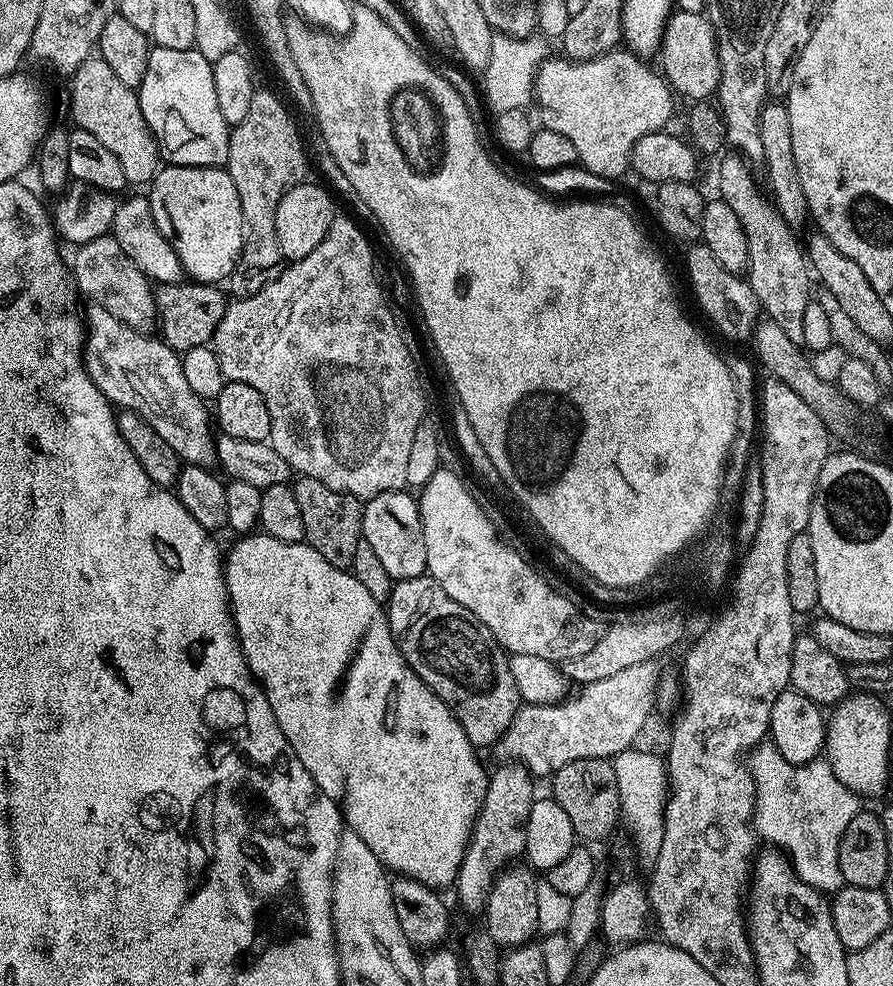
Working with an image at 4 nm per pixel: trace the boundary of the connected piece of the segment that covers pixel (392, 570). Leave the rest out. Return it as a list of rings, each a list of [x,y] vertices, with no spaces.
[[[397,490],[367,497],[360,530],[362,539],[370,546],[370,550],[374,550],[378,562],[382,562],[382,567],[386,574],[390,574],[393,582],[418,578],[427,573],[426,542],[422,534],[420,505],[411,491]]]

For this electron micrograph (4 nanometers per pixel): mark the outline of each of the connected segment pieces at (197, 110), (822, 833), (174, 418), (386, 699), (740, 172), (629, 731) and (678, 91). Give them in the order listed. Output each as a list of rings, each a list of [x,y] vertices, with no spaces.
[[[193,46],[186,50],[166,50],[149,47],[146,72],[138,89],[142,118],[160,149],[160,159],[165,165],[194,166],[195,168],[218,168],[228,163],[228,134],[230,125],[222,118],[218,107],[218,94],[214,90],[212,61]]]
[[[771,742],[756,745],[750,756],[752,777],[756,780],[756,814],[754,827],[761,841],[769,840],[769,845],[783,850],[792,862],[792,871],[806,886],[821,894],[835,894],[845,887],[842,866],[838,864],[838,846],[842,846],[842,834],[850,826],[850,818],[862,810],[861,797],[845,784],[838,782],[832,765],[827,759],[817,758],[808,764],[791,764],[779,753]]]
[[[92,306],[86,316],[86,339],[82,353],[84,368],[89,378],[100,388],[100,393],[105,396],[109,404],[120,410],[137,412],[174,450],[184,464],[198,464],[208,466],[216,459],[216,446],[214,436],[208,433],[208,420],[210,424],[210,412],[206,409],[205,401],[200,399],[194,390],[190,390],[190,382],[186,382],[186,374],[182,374],[181,353],[176,352],[164,343],[163,339],[152,334],[136,332],[130,326],[120,324],[114,314],[110,314],[105,308]]]
[[[244,534],[237,540],[240,541],[229,552],[227,549],[222,560],[224,585],[228,591],[232,620],[236,623],[236,636],[240,639],[244,661],[256,677],[256,683],[267,694],[270,710],[274,710],[274,718],[282,734],[290,742],[298,762],[306,766],[322,794],[326,794],[340,806],[344,821],[355,830],[358,838],[362,838],[362,842],[366,842],[366,846],[370,846],[370,850],[374,850],[374,854],[389,873],[409,876],[437,890],[451,889],[456,883],[456,875],[468,849],[468,839],[472,836],[476,815],[480,812],[488,789],[489,773],[484,772],[480,765],[480,760],[476,757],[479,756],[478,750],[470,742],[470,738],[466,738],[466,730],[462,730],[446,702],[435,696],[424,685],[422,678],[414,674],[406,658],[402,658],[388,625],[385,605],[374,599],[370,590],[366,590],[366,586],[362,586],[362,582],[358,582],[351,571],[330,566],[330,562],[326,562],[326,558],[322,558],[322,554],[318,554],[318,550],[314,550],[306,542],[291,544],[263,534]]]
[[[739,154],[728,155],[723,157],[725,160],[720,164],[720,192],[718,192],[718,196],[719,199],[726,202],[726,206],[730,206],[730,210],[734,210],[734,214],[738,214],[738,222],[742,222],[742,230],[746,234],[746,250],[748,251],[748,271],[746,273],[748,285],[754,290],[756,301],[759,302],[763,315],[767,319],[778,322],[778,326],[782,326],[782,330],[786,330],[786,335],[795,344],[803,345],[802,317],[806,311],[806,306],[810,303],[810,292],[808,296],[810,265],[806,259],[805,249],[802,247],[801,241],[799,244],[792,237],[795,236],[793,229],[788,227],[787,222],[777,212],[773,201],[766,195],[758,176],[758,181],[756,181],[755,174],[748,169],[751,168],[749,161]]]
[[[656,660],[638,662],[629,666],[611,678],[602,678],[602,682],[585,684],[580,692],[569,695],[557,704],[524,704],[514,714],[514,722],[504,732],[500,739],[498,751],[504,755],[503,759],[524,765],[533,777],[551,777],[552,773],[562,770],[562,766],[570,766],[570,762],[598,758],[606,760],[620,752],[633,747],[637,743],[640,731],[648,724],[652,716],[652,707],[656,704],[656,687],[660,684],[660,668]]]
[[[673,11],[664,23],[658,57],[662,75],[677,97],[685,96],[688,102],[707,100],[713,95],[720,81],[720,63],[716,35],[703,11]]]

